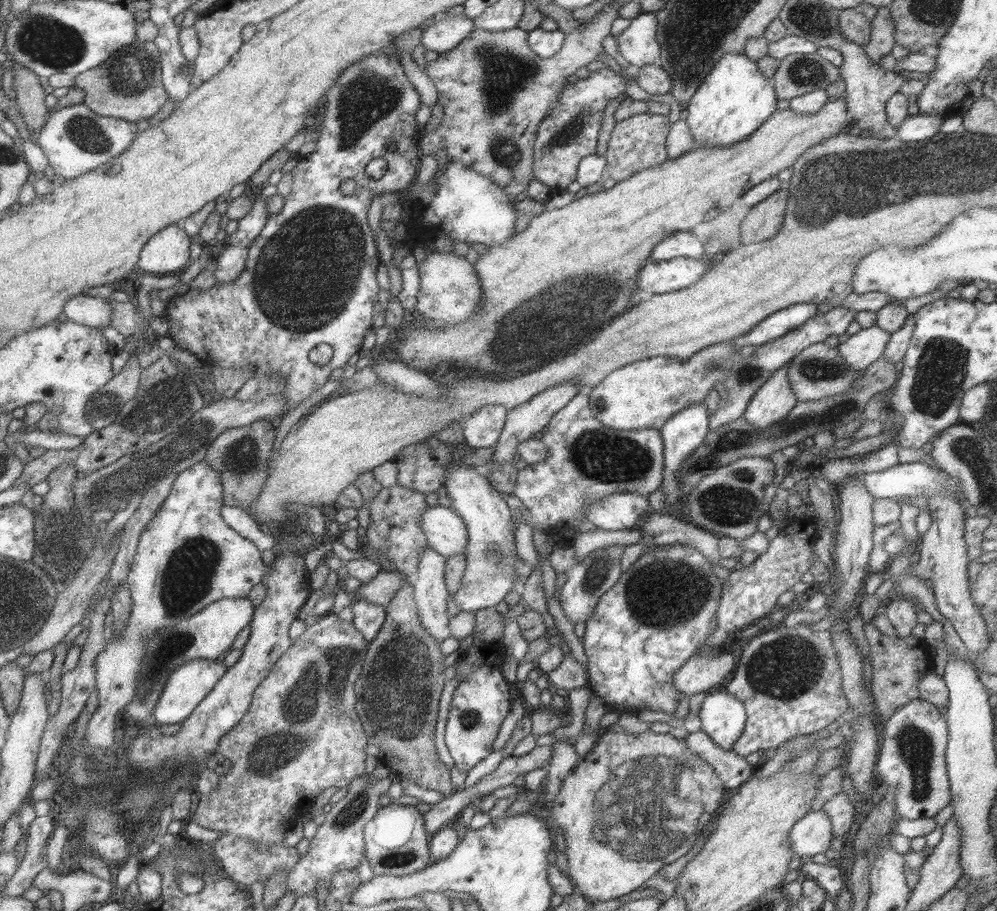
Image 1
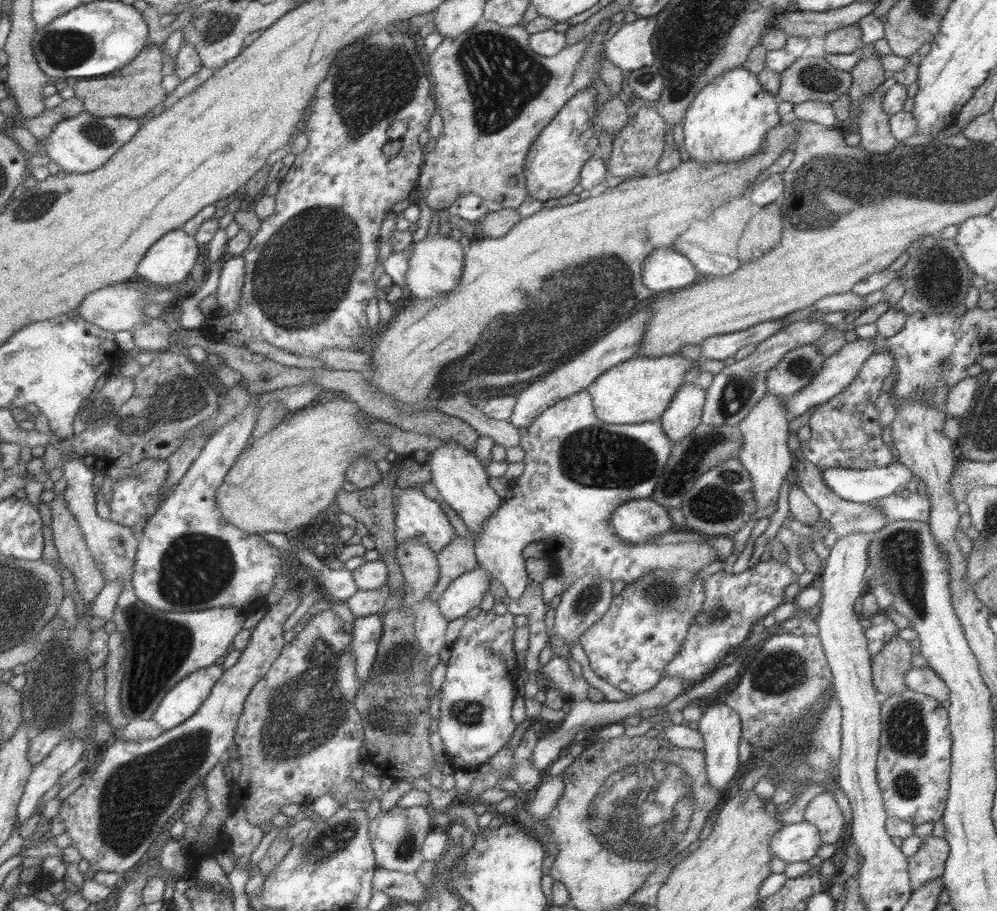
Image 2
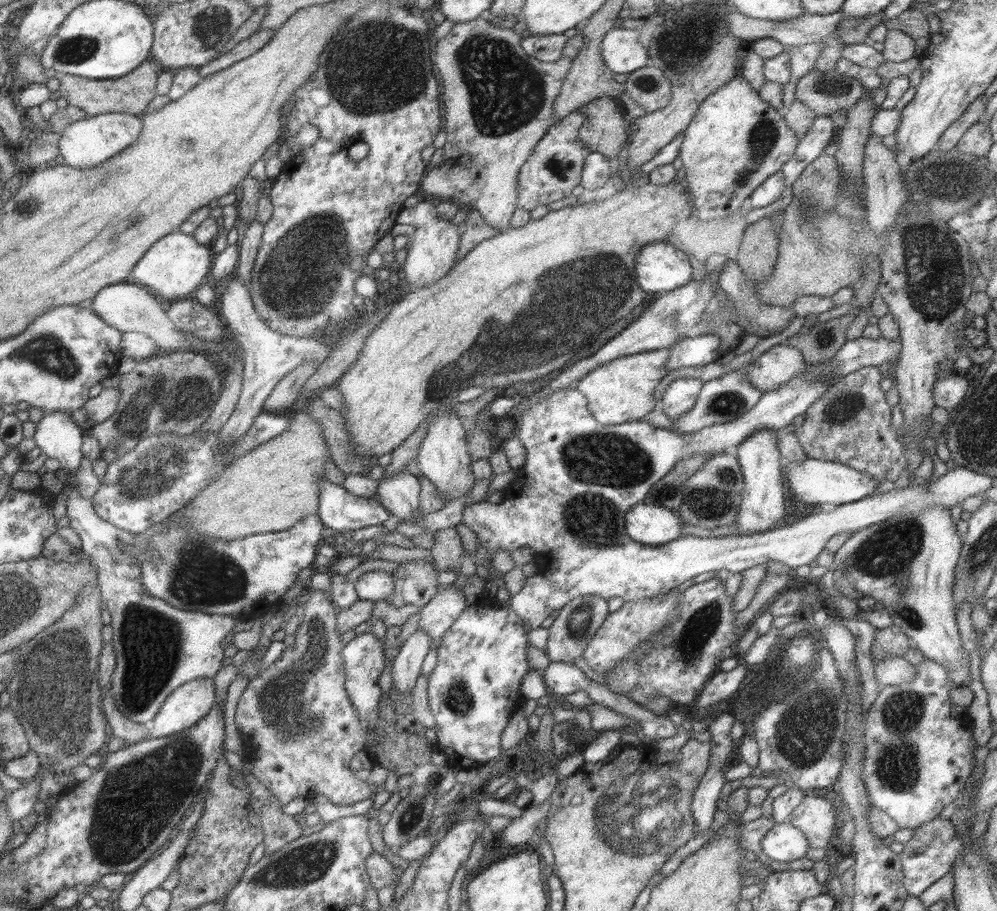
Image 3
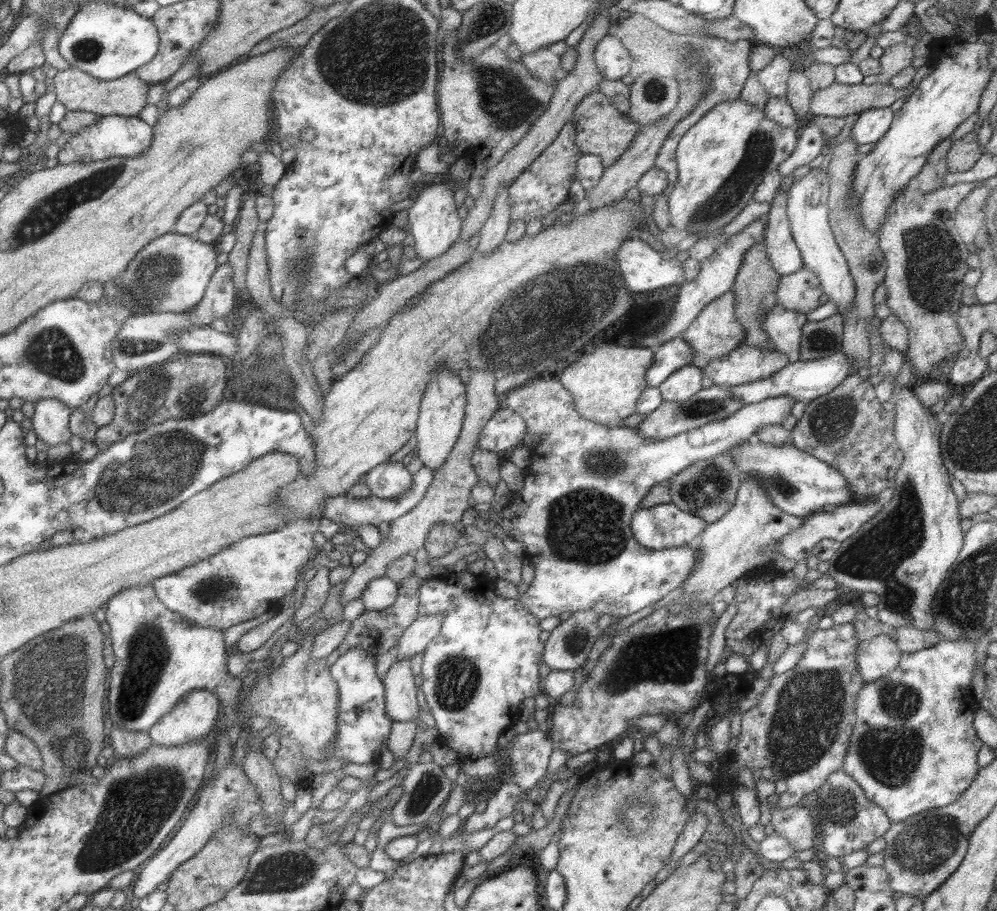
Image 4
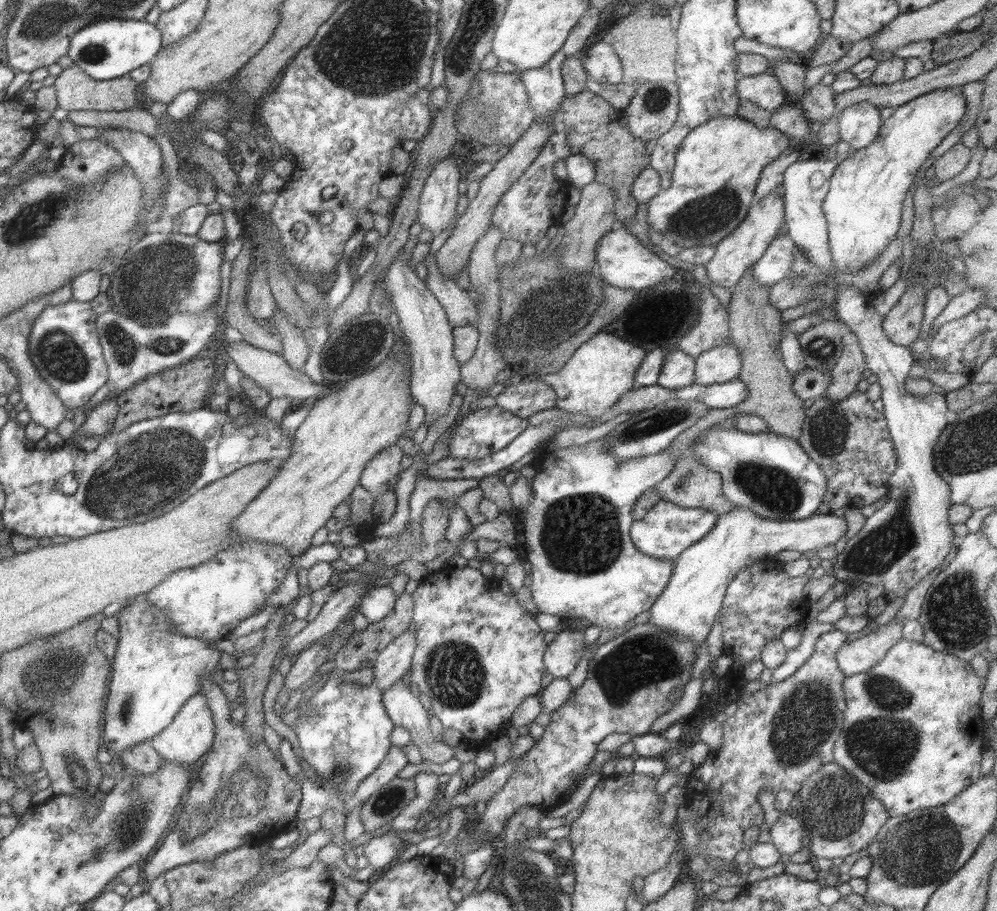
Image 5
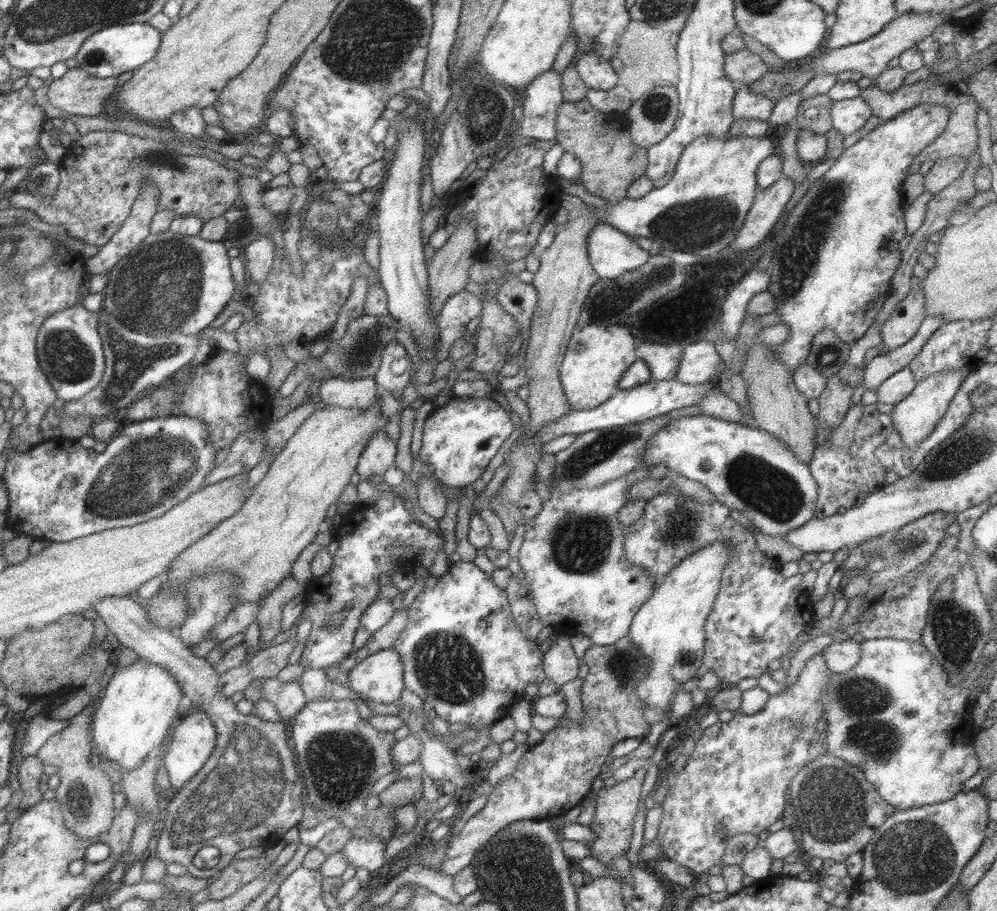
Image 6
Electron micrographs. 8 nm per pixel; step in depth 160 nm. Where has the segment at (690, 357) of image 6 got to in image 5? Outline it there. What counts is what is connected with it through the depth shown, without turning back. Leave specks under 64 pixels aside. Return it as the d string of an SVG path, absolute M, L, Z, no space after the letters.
M733 344L715 346L694 358L697 385L708 386L736 379L741 369L740 350Z

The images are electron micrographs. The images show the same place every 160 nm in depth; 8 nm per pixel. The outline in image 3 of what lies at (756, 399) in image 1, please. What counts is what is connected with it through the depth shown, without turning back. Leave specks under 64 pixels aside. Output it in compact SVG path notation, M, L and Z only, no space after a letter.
M759 429L737 446L737 461L744 478L742 499L733 519L736 535L762 533L785 524L789 516L786 486L783 483L784 462L777 450L777 432L773 429Z

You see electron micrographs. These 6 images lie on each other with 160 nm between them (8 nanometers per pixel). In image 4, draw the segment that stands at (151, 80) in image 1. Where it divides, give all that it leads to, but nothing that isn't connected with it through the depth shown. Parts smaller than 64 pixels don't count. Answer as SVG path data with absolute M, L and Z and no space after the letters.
M70 67L58 71L52 80L56 101L63 104L67 111L82 110L101 117L107 115L135 117L146 104L145 97L149 88L149 83L141 80L133 71L115 80L100 81L82 70Z

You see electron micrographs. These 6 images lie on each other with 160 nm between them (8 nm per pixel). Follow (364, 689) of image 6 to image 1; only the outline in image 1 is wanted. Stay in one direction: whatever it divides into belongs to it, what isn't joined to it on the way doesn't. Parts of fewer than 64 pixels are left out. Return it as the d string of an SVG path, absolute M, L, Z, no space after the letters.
M457 463L457 465L446 468L443 487L451 499L450 508L463 520L467 534L467 544L464 550L465 570L459 588L455 591L455 594L451 594L451 597L453 597L455 604L461 611L473 612L481 608L495 607L501 600L504 600L508 592L514 590L516 581L514 562L518 558L518 554L516 553L514 536L511 534L511 531L513 531L513 528L511 528L511 514L513 514L513 511L509 510L507 503L501 498L500 492L489 484L487 477L476 473L475 469L469 467L469 465Z

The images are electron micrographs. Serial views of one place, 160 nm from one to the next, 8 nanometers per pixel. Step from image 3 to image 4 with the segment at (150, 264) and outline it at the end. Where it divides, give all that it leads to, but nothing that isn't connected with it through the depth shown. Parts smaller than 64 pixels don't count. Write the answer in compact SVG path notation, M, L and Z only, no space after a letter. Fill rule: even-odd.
M173 231L162 234L146 244L117 278L117 286L125 288L131 305L141 306L149 312L183 313L200 301L205 287L217 268L217 247L198 241L194 236ZM121 282L121 284L119 284Z

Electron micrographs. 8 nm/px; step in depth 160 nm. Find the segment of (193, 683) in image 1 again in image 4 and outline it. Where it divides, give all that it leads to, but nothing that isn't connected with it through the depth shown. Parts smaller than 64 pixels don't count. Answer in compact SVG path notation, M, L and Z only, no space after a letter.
M205 689L190 690L179 697L165 714L162 714L145 732L149 733L153 743L161 746L180 745L201 737L205 737L213 728L215 718L221 715L218 698Z

